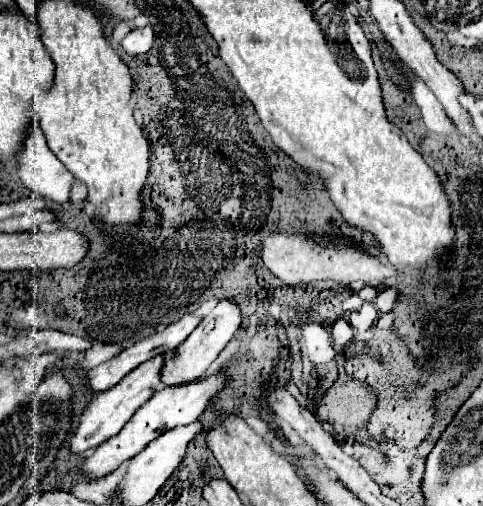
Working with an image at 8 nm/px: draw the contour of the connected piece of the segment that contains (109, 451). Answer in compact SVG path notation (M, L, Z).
M214 374L214 376L206 376L200 378L200 382L190 382L184 386L174 386L174 388L164 388L160 392L156 392L148 402L144 402L134 416L126 422L126 426L108 442L100 444L98 448L94 448L92 452L88 452L84 456L84 462L80 464L80 472L86 480L94 480L94 478L104 478L112 472L116 472L120 468L122 462L134 458L136 454L140 454L152 440L156 440L160 434L164 434L166 430L172 430L176 426L186 426L198 420L198 416L202 414L202 410L206 408L208 400L222 390L226 382L224 374Z

